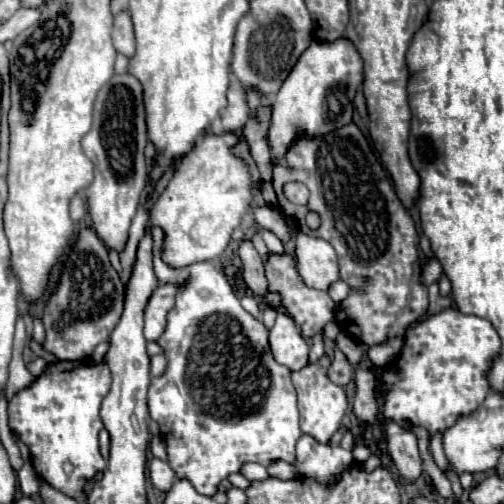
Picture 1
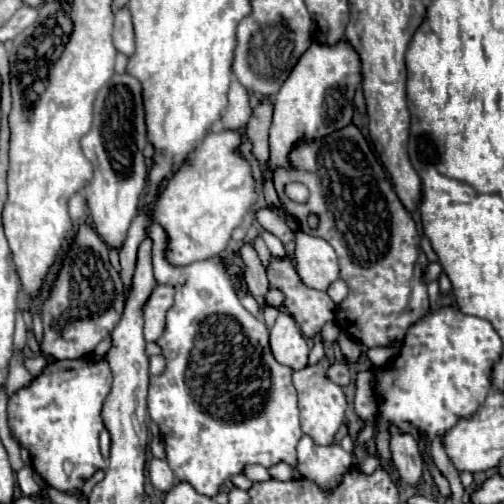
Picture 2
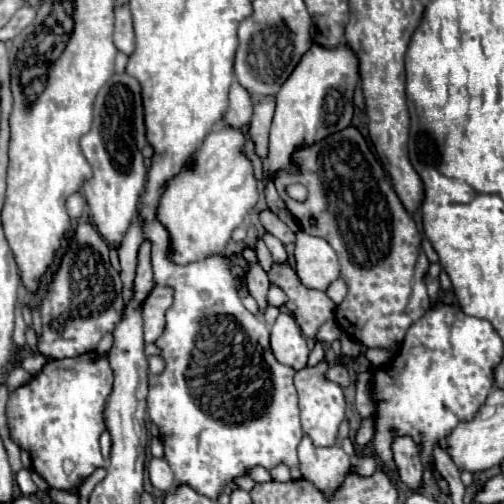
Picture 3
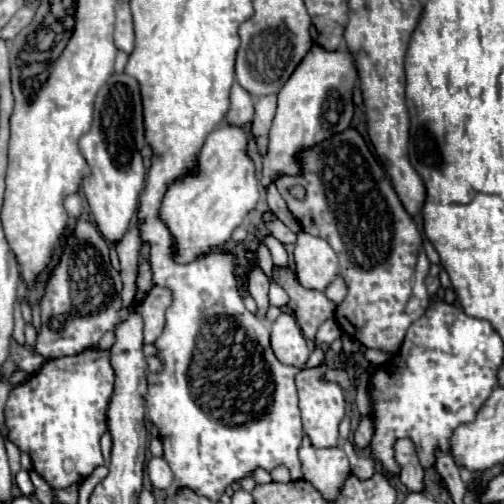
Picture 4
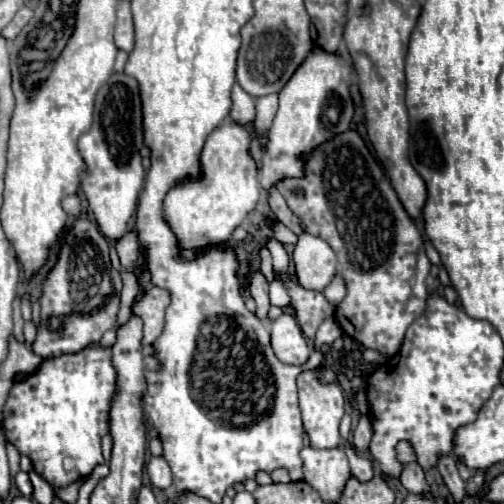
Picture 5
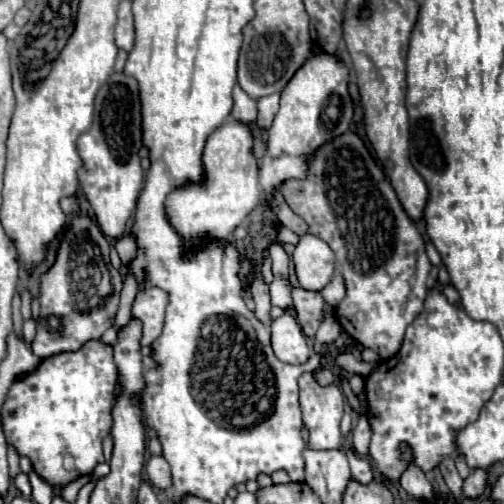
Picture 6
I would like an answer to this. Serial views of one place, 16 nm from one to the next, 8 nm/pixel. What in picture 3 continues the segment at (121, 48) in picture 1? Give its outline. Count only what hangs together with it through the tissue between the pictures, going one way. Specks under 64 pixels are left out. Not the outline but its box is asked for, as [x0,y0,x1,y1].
[114,4,134,54]

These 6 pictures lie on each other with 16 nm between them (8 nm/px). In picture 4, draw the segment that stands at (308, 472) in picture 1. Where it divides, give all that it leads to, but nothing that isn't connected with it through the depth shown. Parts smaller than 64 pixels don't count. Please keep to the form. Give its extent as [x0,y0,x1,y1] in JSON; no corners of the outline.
[300,438,350,502]

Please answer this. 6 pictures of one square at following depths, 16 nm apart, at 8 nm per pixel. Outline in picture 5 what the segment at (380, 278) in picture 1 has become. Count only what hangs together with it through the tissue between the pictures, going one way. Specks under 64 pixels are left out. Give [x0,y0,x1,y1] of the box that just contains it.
[278,130,422,358]

